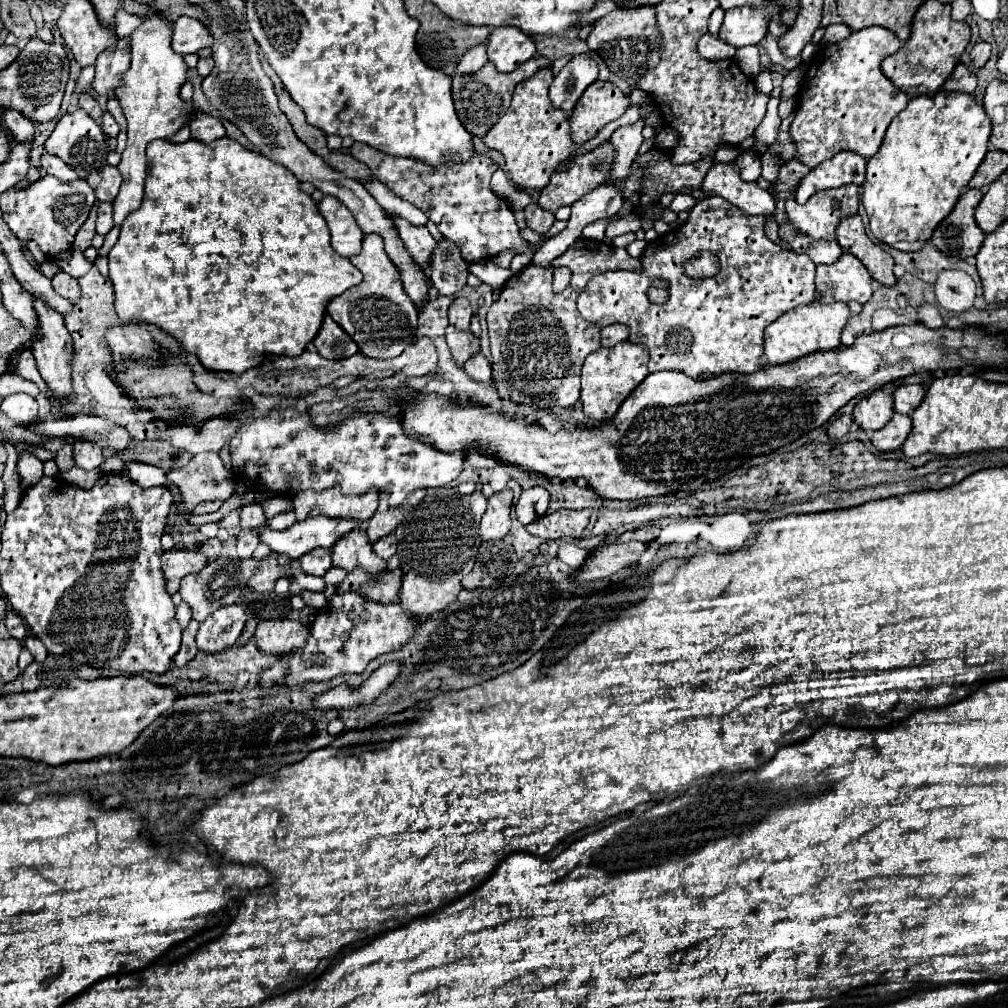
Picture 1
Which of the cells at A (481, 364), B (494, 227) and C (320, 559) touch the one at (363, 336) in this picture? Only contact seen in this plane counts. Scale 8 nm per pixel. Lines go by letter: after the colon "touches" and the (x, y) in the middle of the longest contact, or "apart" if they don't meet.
A: apart
B: apart
C: apart

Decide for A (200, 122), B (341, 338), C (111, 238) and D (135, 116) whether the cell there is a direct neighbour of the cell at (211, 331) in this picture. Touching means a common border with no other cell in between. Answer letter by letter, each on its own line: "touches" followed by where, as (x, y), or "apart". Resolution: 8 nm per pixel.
A: touches (207, 142)
B: touches (319, 328)
C: touches (116, 241)
D: touches (145, 177)

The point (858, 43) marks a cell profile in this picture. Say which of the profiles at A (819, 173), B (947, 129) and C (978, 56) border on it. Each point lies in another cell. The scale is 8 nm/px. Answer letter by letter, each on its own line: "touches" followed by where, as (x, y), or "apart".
A: touches (839, 152)
B: touches (887, 128)
C: apart

